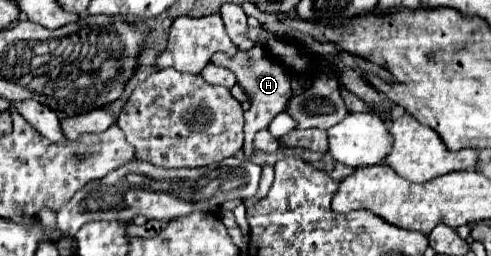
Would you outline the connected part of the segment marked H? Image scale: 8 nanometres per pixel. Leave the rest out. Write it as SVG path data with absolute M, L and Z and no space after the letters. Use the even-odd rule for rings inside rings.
M255 45L253 49L249 49L245 53L237 51L235 57L229 57L229 55L221 53L221 51L211 57L211 63L221 65L225 69L231 69L235 73L237 85L241 85L241 89L247 93L247 97L251 101L251 109L245 113L245 145L243 145L245 157L249 157L251 151L253 151L253 137L255 137L255 133L259 129L269 127L269 123L273 121L273 117L279 115L285 109L289 97L293 95L289 73L281 65L275 65L273 61L269 61L269 57L267 57L265 51L261 55L261 51L263 49L259 45Z

